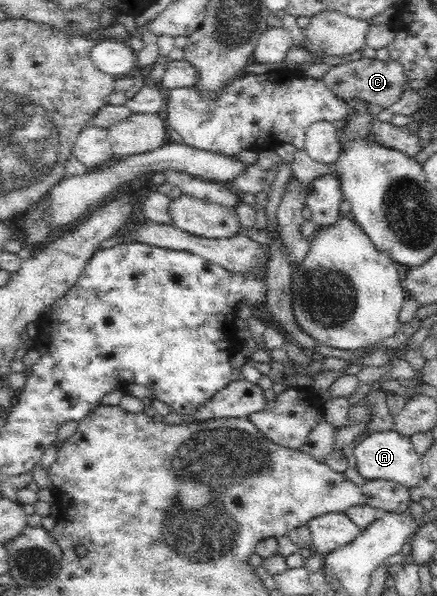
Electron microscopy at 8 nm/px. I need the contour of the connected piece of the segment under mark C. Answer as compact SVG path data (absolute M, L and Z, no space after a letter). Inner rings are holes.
M364 58L351 60L344 64L331 66L330 69L323 75L323 82L334 92L340 99L345 102L350 99L366 101L380 105L382 108L394 105L402 93L406 91L406 72L404 66L398 60L389 59L382 61L378 58Z

